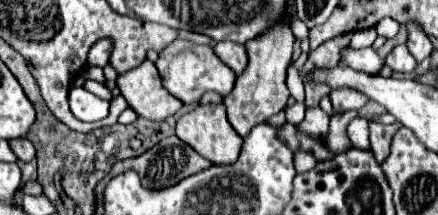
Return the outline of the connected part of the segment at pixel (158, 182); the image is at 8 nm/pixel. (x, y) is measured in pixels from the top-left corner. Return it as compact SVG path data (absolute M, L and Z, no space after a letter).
M172 135L172 137L162 139L156 147L152 147L150 151L146 151L140 157L118 161L110 171L112 171L112 177L116 177L118 173L124 173L124 171L136 171L140 175L142 187L146 187L150 191L160 191L160 189L168 189L168 187L180 183L182 179L186 179L186 177L190 177L194 173L204 171L206 167L210 167L210 161L206 161L204 157L200 157L184 141L180 141L176 135Z

